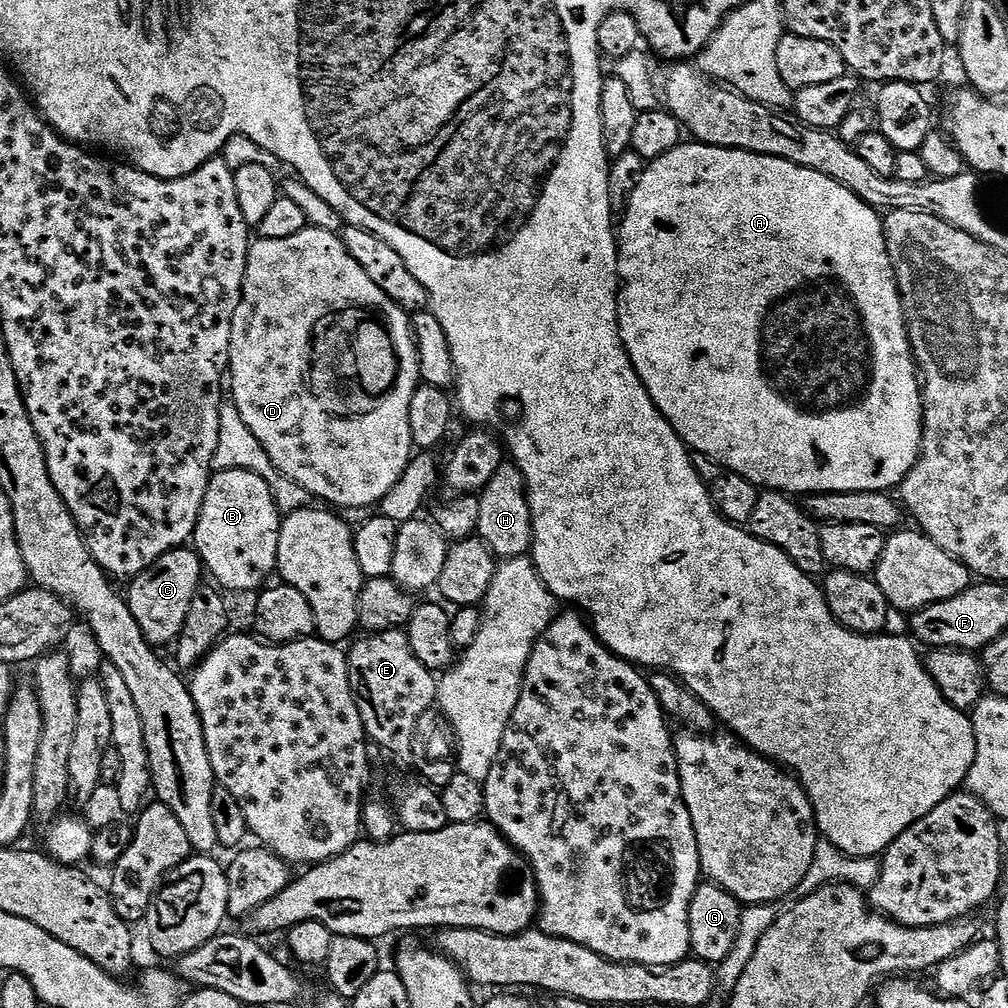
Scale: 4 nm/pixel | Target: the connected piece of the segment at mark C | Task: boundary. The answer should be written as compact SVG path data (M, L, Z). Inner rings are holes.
M191 547L175 548L167 552L158 562L154 562L145 572L139 572L131 581L126 593L126 601L142 634L153 646L171 645L179 640L180 631L186 622L186 610L190 610L190 602L194 594L202 587L200 581L202 565L199 556Z

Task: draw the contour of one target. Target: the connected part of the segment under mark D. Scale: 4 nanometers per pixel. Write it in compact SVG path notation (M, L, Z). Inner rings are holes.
M342 250L342 266L318 266L318 272L316 272L316 274L314 274L314 272L312 272L312 274L300 274L300 272L304 272L304 270L286 270L286 272L298 272L298 274L286 274L286 292L272 292L272 290L278 290L278 286L276 286L276 284L284 284L284 282L280 282L280 280L282 280L282 278L284 278L284 276L278 276L278 272L276 272L276 274L274 274L274 272L276 272L276 270L264 270L264 268L258 268L258 266L254 266L254 264L252 264L252 263L251 263L251 262L250 262L250 261L247 261L247 262L246 262L246 274L245 274L245 275L244 275L244 285L243 285L243 286L242 286L242 298L241 298L241 299L240 299L240 305L239 305L239 306L238 306L238 310L237 310L237 311L236 311L236 313L235 313L235 314L234 314L234 318L233 318L233 319L232 319L232 333L231 333L231 334L230 334L230 350L229 350L229 351L228 351L228 371L227 371L227 375L228 375L228 376L229 376L229 377L230 377L230 380L231 380L231 376L232 376L232 396L230 396L230 400L231 400L231 403L234 403L234 404L236 404L236 406L237 406L237 408L238 408L238 412L239 412L239 413L240 413L240 414L241 414L241 416L242 416L242 420L243 420L243 421L244 421L244 423L245 423L245 424L246 424L246 426L248 426L248 427L249 427L249 428L250 428L250 433L251 433L251 434L254 434L254 436L255 436L255 437L256 437L256 438L258 438L258 441L260 441L260 442L261 442L261 444L262 444L262 449L264 449L264 450L266 450L266 454L268 454L268 455L269 455L269 458L270 458L270 462L272 462L272 463L273 463L273 464L274 464L274 466L275 466L275 467L276 467L276 468L277 468L277 470L278 470L278 471L280 471L280 472L281 472L281 474L282 474L282 475L285 475L285 476L286 476L286 478L288 478L288 479L290 479L290 480L293 480L293 481L294 481L294 482L296 482L296 483L297 483L297 484L298 484L298 486L299 486L299 487L300 487L300 489L301 489L301 490L303 490L303 491L304 491L304 492L305 492L305 493L306 493L306 492L307 492L307 491L308 491L308 492L309 492L309 494L310 494L310 495L312 495L312 496L317 496L317 498L318 498L318 499L320 499L320 500L317 500L317 501L320 501L320 502L323 502L323 503L324 503L324 504L325 504L325 505L328 505L328 506L335 506L335 507L336 507L336 508L337 508L337 509L340 509L340 508L368 508L368 507L370 507L370 506L371 506L371 504L376 504L376 503L378 503L378 502L379 502L379 500L384 500L384 499L386 499L386 498L387 498L387 496L388 496L388 499L389 499L389 497L391 497L391 496L392 496L392 495L393 495L393 493L395 493L395 491L396 491L396 483L397 483L397 482L398 482L398 478L402 478L402 474L403 474L403 473L404 473L404 471L405 471L405 470L406 470L406 466L407 466L407 465L408 465L408 464L409 464L409 462L411 462L411 460L412 460L412 458L413 458L413 455L414 455L414 445L413 445L413 442L412 442L412 435L411 435L411 434L410 434L410 402L411 402L411 401L412 401L412 399L413 399L413 398L414 398L414 394L415 394L415 393L416 393L416 389L417 389L417 388L419 388L419 387L420 387L420 385L421 385L421 383L422 383L422 381L421 381L421 376L420 376L420 372L419 372L419 354L418 354L418 352L417 352L417 340L416 340L416 337L414 337L414 335L413 335L413 321L412 321L412 320L411 320L411 319L410 319L410 316L409 316L409 313L407 313L407 312L405 312L405 311L404 311L404 309L403 309L403 308L400 308L400 307L398 307L398 306L397 306L397 305L396 305L396 303L395 303L395 302L393 302L393 300L391 300L391 298L390 298L390 297L388 297L388 295L387 295L387 294L386 294L386 290L378 290L378 285L377 285L377 284L376 284L376 283L374 283L374 281L373 281L373 280L371 280L371 278L370 278L370 274L366 274L366 270L362 270L362 266L358 266L358 262L354 262L354 258L350 258L350 250ZM324 300L340 300L340 302L354 302L354 304L348 304L348 306L342 306L342 308L338 308L338 310L328 310L328 312L326 312L326 314L324 314L324 316L322 316L322 318L320 318L320 320L318 320L318 322L316 322L316 330L314 330L314 310L316 310L316 308L314 308L314 304L324 304ZM384 318L388 318L388 322L390 322L390 330L392 330L392 336L394 336L394 342L396 342L396 346L398 346L398 350L400 350L400 360L402 360L402 362L404 362L404 364L406 364L406 366L410 366L410 362L414 362L414 372L412 372L412 374L410 374L410 372L408 372L408 376L404 376L404 374L402 374L402 376L400 376L400 384L398 384L398 386L396 386L396 388L398 388L398 390L402 390L402 392L398 392L398 394L406 394L406 396L388 396L388 408L384 408L384 410L382 410L382 412L380 412L380 414L376 414L376 416L374 416L374 420L368 420L368 418L366 418L366 422L364 422L364 420L358 420L358 422L356 422L356 426L352 426L352 414L350 414L350 412L348 412L348 410L346 410L346 406L344 406L344 404L342 404L342 396L340 396L340 392L334 392L334 390L330 390L330 392L328 392L328 390L326 390L326 388L324 388L324 386L326 386L326 382L338 382L338 380L340 380L340 372L348 372L348 370L350 370L350 368L352 368L352 358L358 358L358 356L360 356L360 354L358 354L358 352L360 352L360 350L358 350L358 344L360 344L360 330L362 330L362 328L368 328L368 324L370 324L370 328L376 328L376 326L378 326L378 324L380 324L380 322L382 322L382 320L384 320Z

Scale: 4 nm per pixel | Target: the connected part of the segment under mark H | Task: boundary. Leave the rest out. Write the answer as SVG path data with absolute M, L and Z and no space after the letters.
M504 462L479 493L482 514L478 518L478 536L501 561L529 555L532 547L532 511L528 505L528 493L520 496L520 488L527 488L524 475L515 464Z

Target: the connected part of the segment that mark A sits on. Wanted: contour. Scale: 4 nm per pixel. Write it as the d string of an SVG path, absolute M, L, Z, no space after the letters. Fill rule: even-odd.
M789 158L789 159L788 159L788 160L787 160L787 162L786 162L786 163L784 163L784 164L688 164L688 172L683 172L683 170L682 170L682 169L681 169L681 168L679 168L679 167L678 167L678 166L672 166L672 168L654 168L654 167L658 167L658 166L648 166L648 167L646 167L646 168L648 168L648 169L646 169L646 170L645 170L645 172L644 172L644 173L642 173L642 174L641 174L641 176L640 176L640 181L638 181L638 182L637 182L637 184L636 184L636 189L634 189L634 190L633 190L633 192L632 192L632 189L631 189L631 192L630 192L630 195L629 195L629 196L628 196L628 197L627 197L627 200L626 200L626 203L625 203L625 204L624 204L624 205L623 205L623 208L622 208L622 211L624 211L624 221L622 221L622 222L621 222L621 224L620 224L620 221L619 221L619 224L618 224L618 231L617 231L617 249L616 249L616 253L617 253L617 254L618 254L618 270L617 270L617 271L616 271L616 272L617 272L617 274L618 274L618 275L619 275L619 276L620 276L620 297L619 297L619 298L618 298L618 330L619 330L619 331L620 331L620 337L621 337L621 338L622 338L622 342L623 342L623 343L624 343L624 349L625 349L625 350L626 350L626 354L627 354L627 355L628 355L628 357L629 357L629 358L630 358L630 362L631 362L631 363L632 363L632 365L633 365L633 366L634 366L634 370L635 370L635 371L636 371L636 373L637 373L637 374L638 374L638 378L639 378L639 379L640 379L640 380L641 380L641 381L642 381L642 383L643 383L643 384L644 384L644 385L645 385L645 386L646 386L646 390L647 390L647 391L648 391L648 393L649 393L649 394L650 394L650 398L651 398L651 399L652 399L652 401L654 401L654 403L656 403L656 405L657 405L657 406L658 406L658 410L659 410L659 411L660 411L660 413L662 413L662 414L663 414L663 416L664 416L664 417L665 417L665 418L666 418L666 419L667 419L667 420L668 420L668 421L670 421L670 423L672 423L672 425L673 425L673 426L674 426L674 430L675 430L675 431L676 431L676 433L677 433L677 434L678 434L678 435L680 435L680 436L681 436L681 437L682 437L682 438L683 438L683 439L684 439L684 443L685 443L685 444L687 444L687 445L688 445L688 447L689 447L689 449L691 449L691 451L692 451L692 452L693 452L693 453L696 453L696 454L699 454L699 452L701 452L701 454L702 454L702 455L704 455L704 456L705 456L705 458L706 458L706 459L708 459L708 460L713 460L713 462L714 462L714 463L716 463L716 464L721 464L721 466L722 466L722 467L724 467L724 468L721 468L721 469L724 469L724 470L727 470L727 471L728 471L728 472L729 472L729 473L732 473L732 474L735 474L735 475L738 475L738 476L741 476L741 477L742 477L742 478L746 478L746 479L747 479L747 480L748 480L748 481L749 481L749 482L750 482L750 483L751 483L751 484L755 484L755 485L756 485L756 487L757 487L757 488L759 488L759 489L761 489L761 490L771 490L771 491L773 491L773 492L782 492L782 493L785 493L785 494L797 494L797 493L796 493L796 492L800 492L800 493L799 493L799 494L815 494L815 493L818 493L818 492L887 492L887 493L891 493L891 492L892 492L892 491L893 491L893 490L896 490L896 489L899 489L899 487L900 487L900 484L901 484L901 483L902 483L902 481L904 481L904 479L906 479L906 478L907 478L907 476L908 476L908 475L909 475L909 474L910 474L910 470L911 470L911 469L912 469L912 468L913 468L913 467L914 467L914 465L916 465L916 460L917 460L917 458L919 458L919 457L920 457L920 443L921 443L921 442L922 442L922 438L923 438L923 437L924 437L924 410L925 410L925 406L924 406L924 398L923 398L923 395L922 395L922 381L921 381L921 378L920 378L920 374L919 374L919 371L918 371L918 369L917 369L917 367L916 367L916 360L915 360L915 358L914 358L914 357L912 357L912 347L911 347L911 346L910 346L910 342L909 342L909 341L908 341L908 327L907 327L907 326L906 326L906 322L905 322L905 321L904 321L904 311L903 311L903 310L902 310L902 302L901 302L901 301L900 301L900 291L899 291L899 290L898 290L898 286L897 286L897 285L896 285L896 275L895 275L895 274L894 274L894 270L893 270L893 269L892 269L892 263L891 263L891 262L890 262L890 254L889 254L889 253L888 253L888 247L887 247L887 246L886 246L886 238L885 238L885 237L884 237L884 222L883 222L883 219L882 219L882 216L881 216L881 213L880 213L880 212L879 212L879 211L877 211L877 209L875 209L875 208L873 208L873 207L872 207L872 205L870 205L870 204L866 204L866 203L864 203L864 201L862 201L862 200L858 200L858 199L855 199L855 198L850 198L850 193L849 193L849 192L848 192L848 191L847 191L847 190L846 190L846 186L842 186L842 185L841 185L841 184L839 184L839 183L838 183L838 182L834 182L834 181L833 181L833 180L832 180L832 179L830 179L830 178L829 178L829 177L826 177L826 176L823 176L823 175L822 175L822 173L819 173L819 172L817 172L817 170L812 170L812 169L808 169L808 168L805 168L805 167L804 167L804 165L803 165L803 163L800 163L800 162L797 162L797 161L796 161L796 160L795 160L795 159L792 159L792 158ZM826 274L834 274L834 276L836 276L836 278L844 278L844 280L806 280L806 278L818 278L818 276L826 276Z

